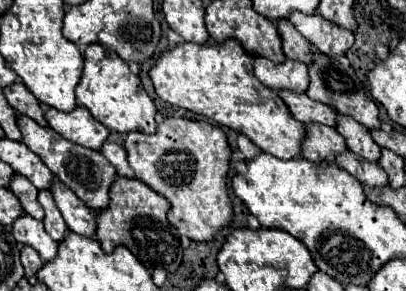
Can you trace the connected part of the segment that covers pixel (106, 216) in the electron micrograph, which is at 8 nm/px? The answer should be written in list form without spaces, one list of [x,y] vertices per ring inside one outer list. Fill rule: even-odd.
[[[118,177],[110,191],[110,207],[108,211],[100,211],[98,215],[98,229],[96,239],[102,245],[104,253],[112,253],[114,247],[124,245],[130,249],[136,259],[146,269],[166,269],[174,273],[182,263],[182,245],[178,241],[178,231],[168,223],[166,213],[170,205],[162,195],[156,195],[148,185],[140,183],[138,179]]]

